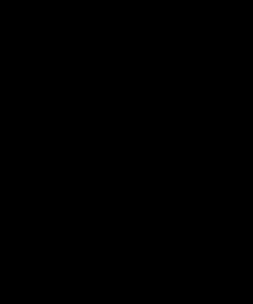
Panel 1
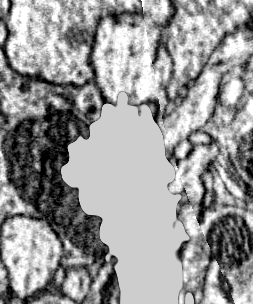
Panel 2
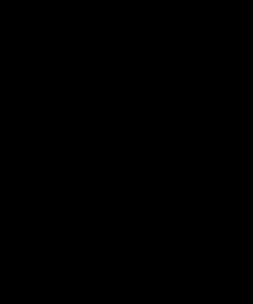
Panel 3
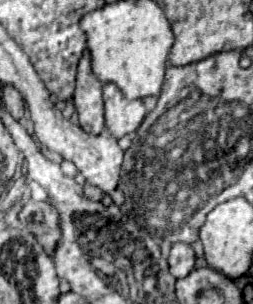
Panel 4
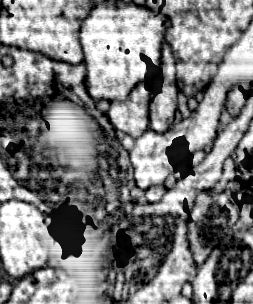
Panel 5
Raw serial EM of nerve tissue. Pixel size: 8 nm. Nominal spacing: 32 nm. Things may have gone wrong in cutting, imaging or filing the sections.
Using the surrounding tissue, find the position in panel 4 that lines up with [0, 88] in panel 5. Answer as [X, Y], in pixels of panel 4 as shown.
[252, 88]

